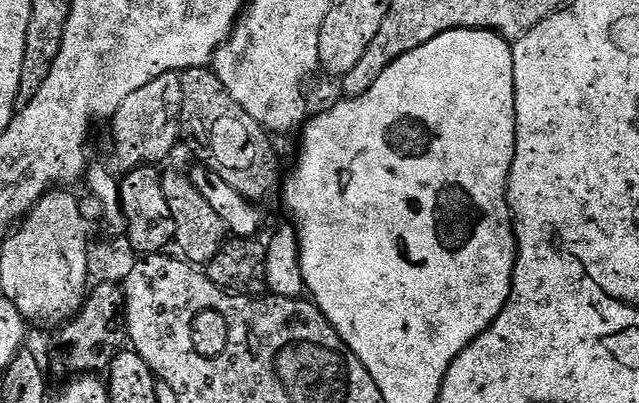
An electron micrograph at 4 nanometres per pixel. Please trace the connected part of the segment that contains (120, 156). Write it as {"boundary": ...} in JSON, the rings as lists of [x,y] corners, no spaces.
{"boundary":[[[176,73],[164,74],[151,84],[143,84],[139,92],[131,92],[123,104],[114,112],[113,158],[122,166],[122,171],[134,170],[146,164],[161,164],[161,161],[176,148],[181,138],[181,105],[183,84]]]}

